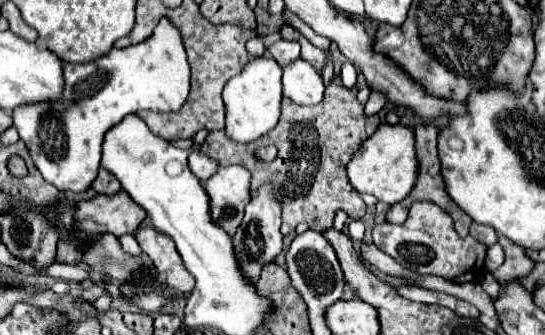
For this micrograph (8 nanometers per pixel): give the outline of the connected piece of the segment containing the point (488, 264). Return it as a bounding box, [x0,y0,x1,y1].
[485,244,505,271]

